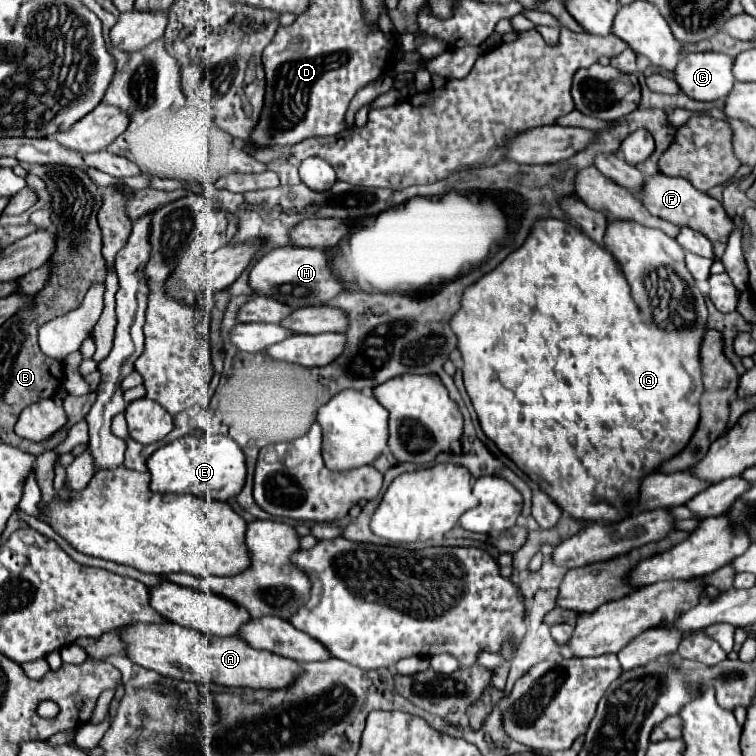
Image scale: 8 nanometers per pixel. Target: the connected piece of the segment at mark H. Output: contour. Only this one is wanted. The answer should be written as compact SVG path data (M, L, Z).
M298 246L272 248L264 256L260 256L256 264L250 268L248 284L256 294L288 304L290 308L320 306L344 290L344 286L330 272L328 254L324 254L322 250L298 248Z

